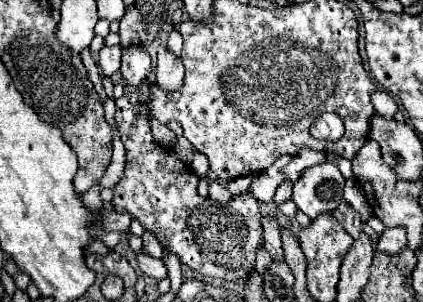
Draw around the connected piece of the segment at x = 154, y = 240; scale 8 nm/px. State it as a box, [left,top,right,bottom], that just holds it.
[142,230,162,258]

